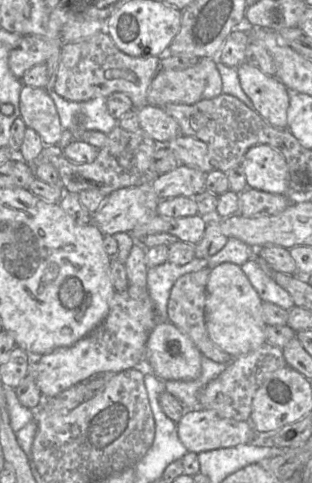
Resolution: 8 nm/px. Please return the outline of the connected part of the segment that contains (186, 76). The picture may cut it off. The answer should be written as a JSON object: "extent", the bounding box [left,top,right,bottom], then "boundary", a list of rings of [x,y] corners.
{"extent":[147,58,222,104],"boundary":[[[200,58],[197,64],[181,70],[160,68],[147,92],[147,104],[194,104],[222,94],[222,79],[216,58]]]}

